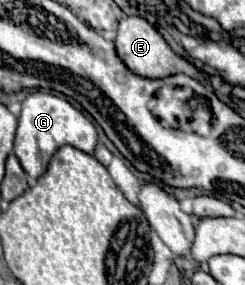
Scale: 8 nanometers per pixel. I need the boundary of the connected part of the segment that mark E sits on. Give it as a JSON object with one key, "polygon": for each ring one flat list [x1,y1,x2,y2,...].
{"polygon":[[124,17,120,21,120,27,118,27,118,35,116,35,116,51,118,51,118,57,126,63,126,67,130,71,134,71,136,75,140,77,146,77,146,79,162,79,162,77,168,77,168,75,176,75,176,73,184,73,200,83,208,83,200,69,196,69,192,63,188,63,186,59,178,57,170,47,168,43,164,41,164,37,152,27,148,25,148,21,144,21,142,17]]}

